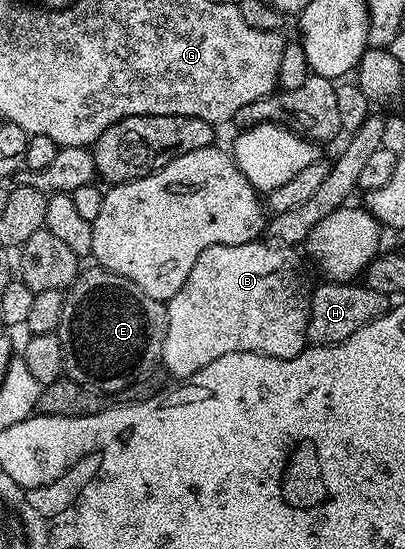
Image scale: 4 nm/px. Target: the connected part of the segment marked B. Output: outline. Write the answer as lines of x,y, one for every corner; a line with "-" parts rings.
266,239
249,241
239,245
213,245
205,249
200,255
200,259
196,259
196,263
192,263
192,271
188,271
188,279
184,279
184,287
180,287
180,291
176,291
176,295
172,295
172,299
165,302
168,327
160,358
161,364
163,366
166,364
164,366
165,372
171,378
185,379
196,375
196,371
208,367
208,363
214,362
215,359
220,359
220,355
232,355
233,353
262,353
266,357
279,357
280,359
292,359
296,355
300,355
308,345
306,328
310,314
310,299
308,288
306,289
306,281
302,278
302,261
298,258
298,252
297,248
271,243

